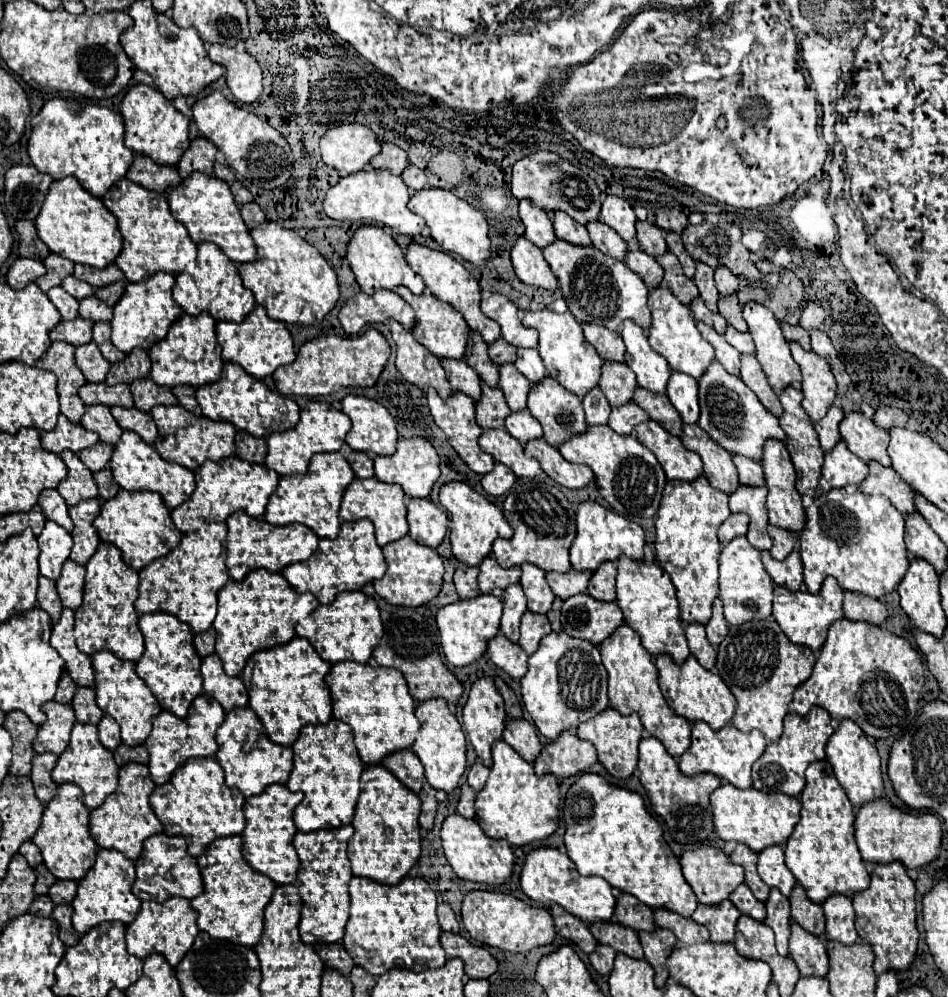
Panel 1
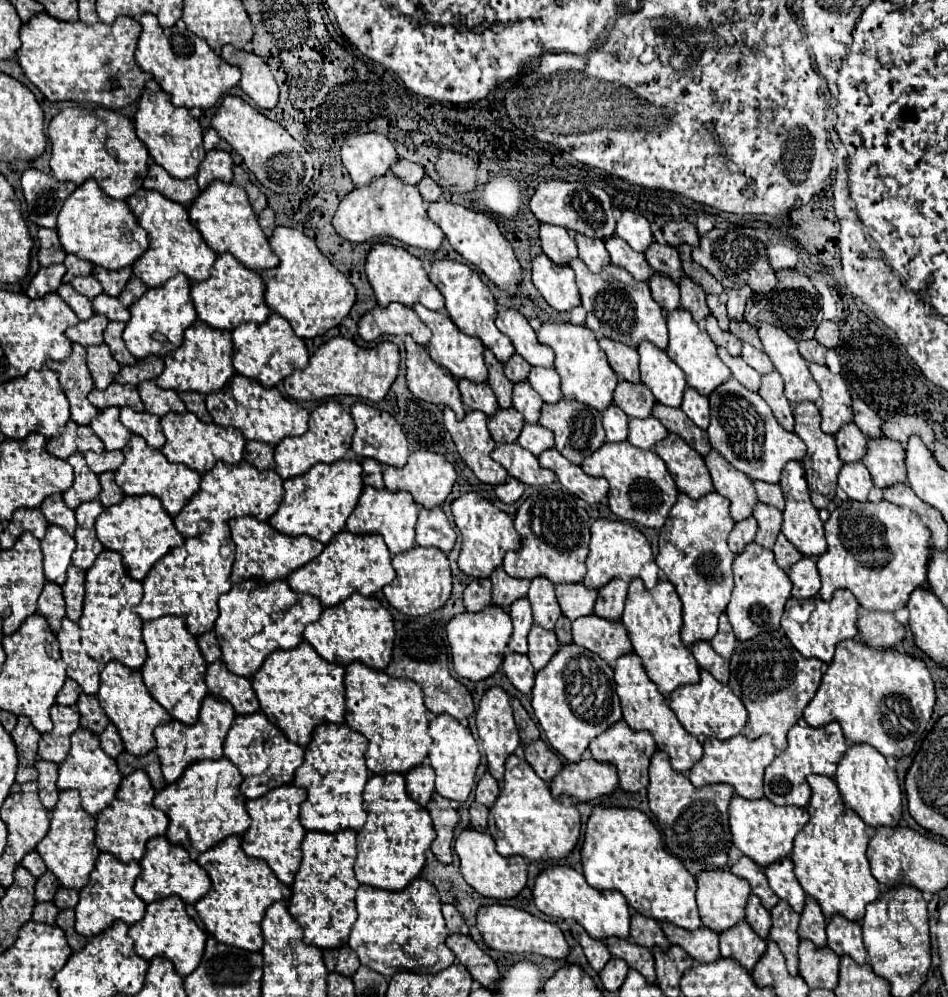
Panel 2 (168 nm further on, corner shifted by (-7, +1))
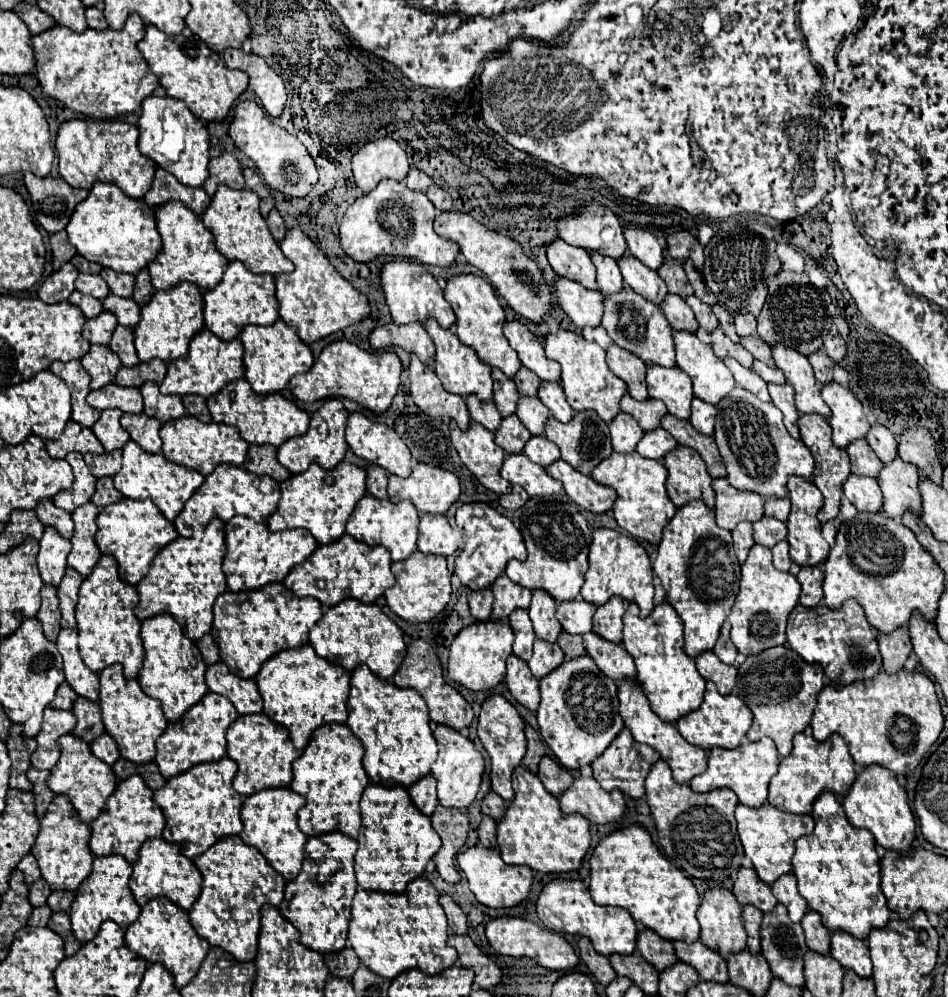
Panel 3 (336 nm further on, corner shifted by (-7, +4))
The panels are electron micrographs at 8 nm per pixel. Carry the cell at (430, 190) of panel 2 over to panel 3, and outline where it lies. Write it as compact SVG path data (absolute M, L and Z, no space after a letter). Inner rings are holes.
M431 187L429 191L425 191L425 195L431 199L431 203L435 205L435 209L437 211L451 211L451 207L453 207L453 199L451 199L451 195L447 193L447 191L443 191L441 187Z

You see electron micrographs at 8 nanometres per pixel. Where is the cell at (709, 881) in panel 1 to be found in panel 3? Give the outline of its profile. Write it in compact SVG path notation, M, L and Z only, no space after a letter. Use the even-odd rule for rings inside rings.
M711 889L703 895L703 903L697 911L697 919L701 925L701 943L709 949L717 951L723 959L727 959L731 953L745 951L745 929L741 925L741 905L737 903L735 895L727 889Z

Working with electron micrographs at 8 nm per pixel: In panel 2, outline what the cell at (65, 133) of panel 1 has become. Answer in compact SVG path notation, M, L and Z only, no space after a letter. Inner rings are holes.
M65 108L49 122L47 134L51 140L49 166L51 166L53 176L57 180L61 180L61 182L69 180L69 182L79 186L87 178L93 178L93 180L97 180L103 194L109 194L111 198L117 198L117 200L125 200L127 196L135 194L143 186L145 170L149 166L149 154L147 154L143 142L135 136L135 126L127 116L113 112L113 110L107 110L107 108L93 108L93 110L89 110L89 108Z

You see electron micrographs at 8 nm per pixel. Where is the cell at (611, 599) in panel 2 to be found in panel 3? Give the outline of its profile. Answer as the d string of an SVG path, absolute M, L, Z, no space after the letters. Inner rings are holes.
M609 599L609 603L605 603L605 607L599 607L593 615L593 633L597 633L603 639L609 639L611 643L621 645L623 613L625 603L621 603L619 599Z

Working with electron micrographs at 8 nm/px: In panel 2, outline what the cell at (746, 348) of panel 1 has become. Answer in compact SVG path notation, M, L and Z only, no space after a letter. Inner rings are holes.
M743 342L743 350L741 350L741 356L745 358L745 362L749 366L753 366L759 374L767 374L767 372L773 372L773 364L769 360L769 356L763 352L763 350L757 350L753 348L749 342Z

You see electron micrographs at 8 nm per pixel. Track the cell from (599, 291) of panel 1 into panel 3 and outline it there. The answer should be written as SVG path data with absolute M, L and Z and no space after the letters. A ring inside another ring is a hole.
M625 287L621 293L605 299L603 303L605 315L603 315L603 327L609 333L609 337L625 351L637 355L645 365L661 365L661 367L675 367L675 347L673 347L673 329L669 327L669 321L665 319L663 311L659 311L657 305L649 303L647 299L641 299L633 289Z

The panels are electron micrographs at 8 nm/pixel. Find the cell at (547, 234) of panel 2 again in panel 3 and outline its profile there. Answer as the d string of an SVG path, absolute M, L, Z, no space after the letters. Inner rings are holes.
M555 239L547 249L547 259L559 277L577 281L591 291L597 289L595 265L587 251L581 251L579 247L573 247L563 239Z

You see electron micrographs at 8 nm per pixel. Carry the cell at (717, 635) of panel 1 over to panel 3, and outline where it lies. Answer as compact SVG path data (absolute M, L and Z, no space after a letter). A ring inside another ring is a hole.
M725 621L723 623L723 627L721 627L721 635L719 635L719 639L717 639L717 645L713 647L713 653L723 661L723 663L727 663L727 665L733 665L735 663L735 657L737 657L737 649L733 647L733 643L731 643L731 639L729 639L729 623Z

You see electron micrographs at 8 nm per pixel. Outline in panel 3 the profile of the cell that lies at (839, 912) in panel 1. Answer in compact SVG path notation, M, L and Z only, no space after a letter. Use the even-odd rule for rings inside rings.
M835 933L831 937L831 955L843 965L843 969L851 969L865 979L873 973L869 947L863 941L855 941L849 933Z

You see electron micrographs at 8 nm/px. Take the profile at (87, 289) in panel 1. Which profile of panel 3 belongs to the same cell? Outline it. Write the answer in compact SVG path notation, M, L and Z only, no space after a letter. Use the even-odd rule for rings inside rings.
M81 273L75 281L75 289L85 295L93 295L101 301L109 295L109 285L101 279L101 275L83 275Z

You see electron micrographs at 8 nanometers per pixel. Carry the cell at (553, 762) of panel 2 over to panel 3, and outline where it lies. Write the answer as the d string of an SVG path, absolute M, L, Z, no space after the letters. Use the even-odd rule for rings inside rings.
M545 757L539 763L539 779L545 785L545 789L555 795L557 799L563 795L563 791L567 791L567 787L573 783L573 775L563 769L557 761L553 761L551 757Z

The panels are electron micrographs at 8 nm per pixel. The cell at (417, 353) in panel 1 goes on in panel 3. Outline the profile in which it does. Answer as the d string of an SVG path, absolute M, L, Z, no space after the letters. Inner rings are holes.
M411 359L409 367L411 379L411 397L415 405L433 419L453 419L461 431L465 431L471 423L465 399L459 395L449 395L431 367L425 367L419 359Z

